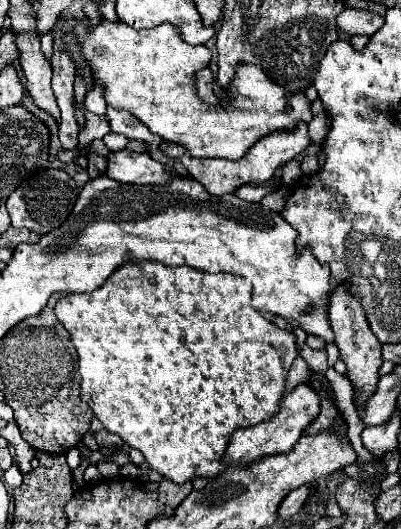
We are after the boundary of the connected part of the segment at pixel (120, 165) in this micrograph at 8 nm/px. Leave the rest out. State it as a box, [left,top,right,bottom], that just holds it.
[107,149,171,185]

